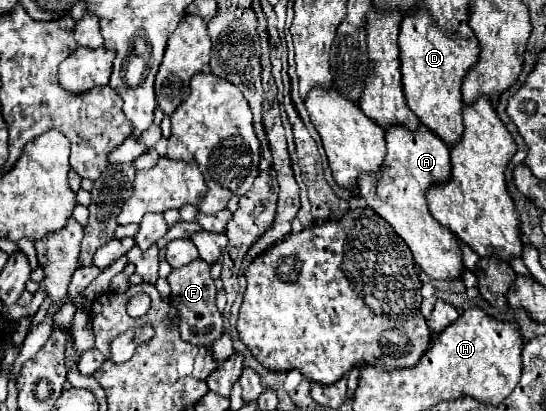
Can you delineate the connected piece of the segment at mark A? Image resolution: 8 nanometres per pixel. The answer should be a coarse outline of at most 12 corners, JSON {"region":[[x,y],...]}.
{"region":[[390,128],[360,198],[434,280],[462,278],[456,236],[426,190],[450,178],[428,128]]}

